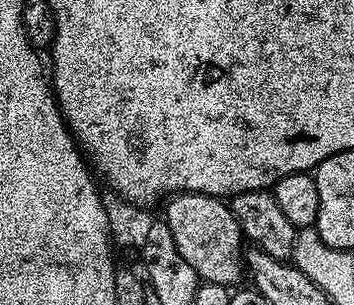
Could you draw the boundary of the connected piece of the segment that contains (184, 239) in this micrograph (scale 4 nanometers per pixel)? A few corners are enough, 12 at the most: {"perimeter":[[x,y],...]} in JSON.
{"perimeter":[[184,191],[164,222],[199,280],[244,276],[244,236],[229,202]]}

